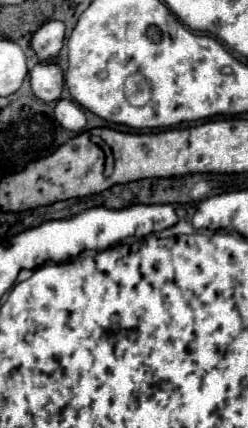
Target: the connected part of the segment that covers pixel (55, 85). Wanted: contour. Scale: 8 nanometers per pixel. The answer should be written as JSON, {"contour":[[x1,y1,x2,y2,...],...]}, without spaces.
{"contour":[[41,62,31,72,31,88,43,102,57,102,63,90,63,72,53,62]]}

